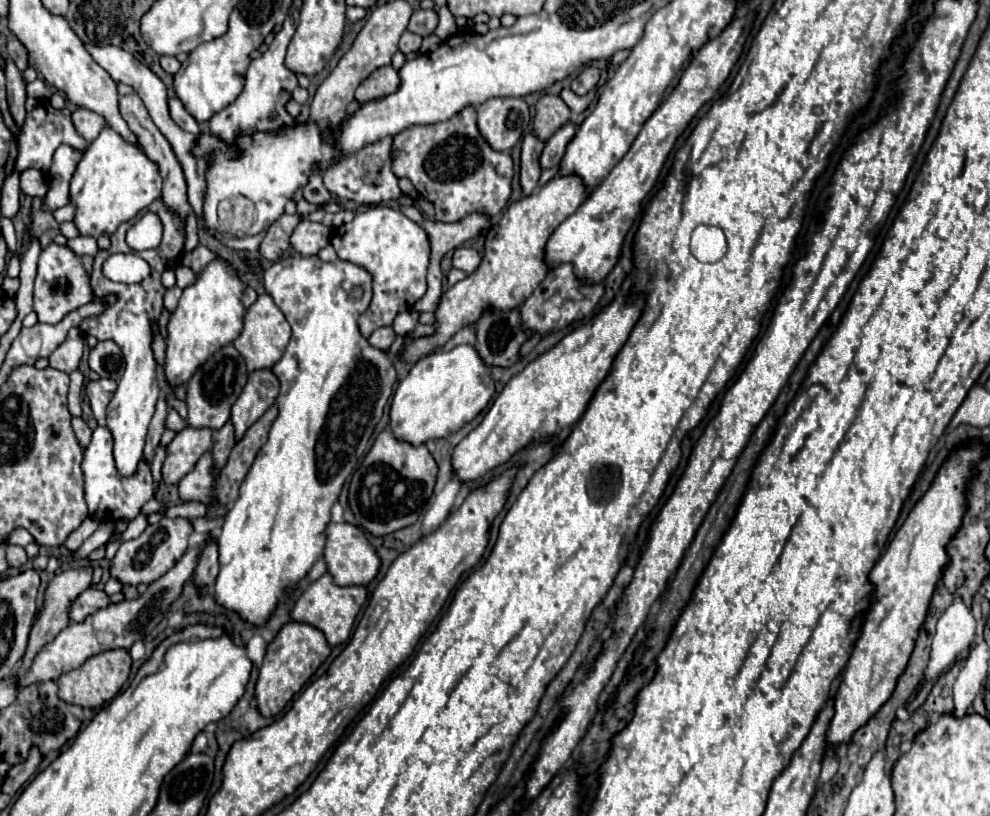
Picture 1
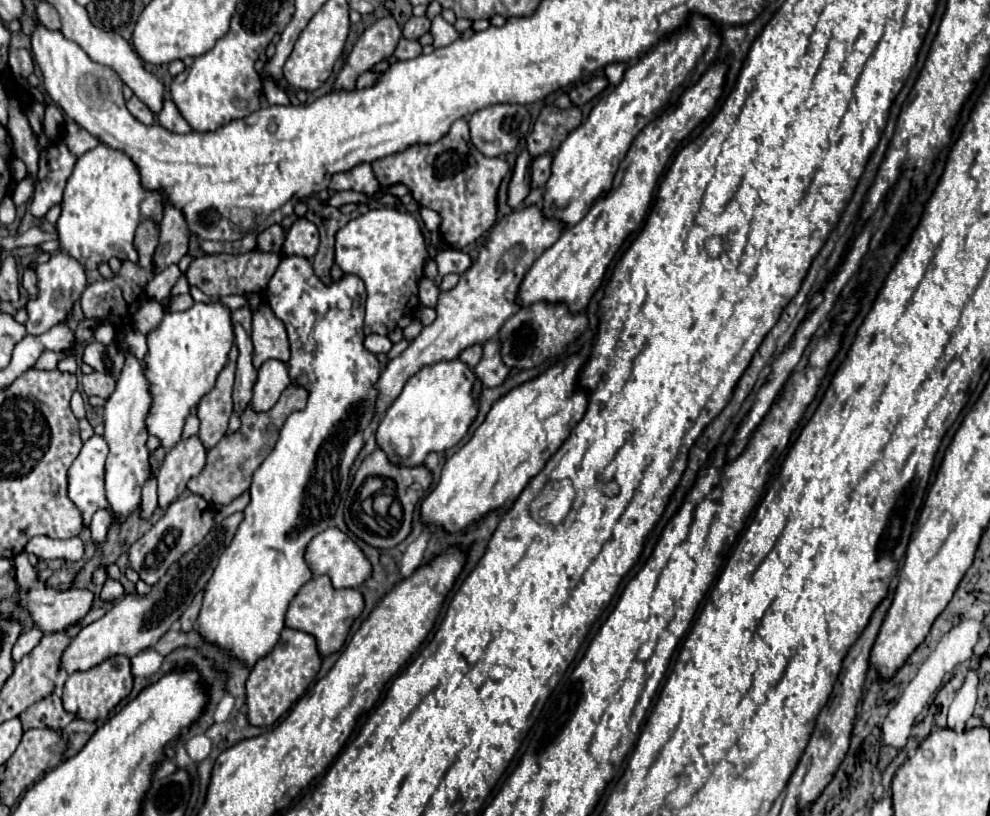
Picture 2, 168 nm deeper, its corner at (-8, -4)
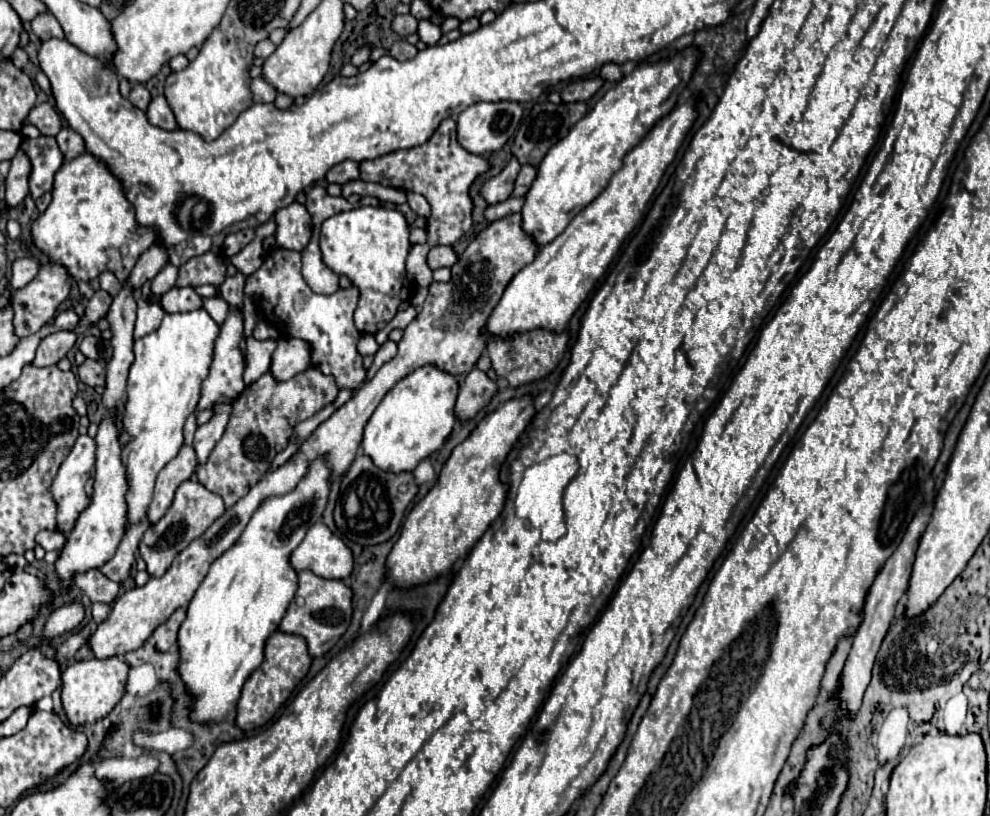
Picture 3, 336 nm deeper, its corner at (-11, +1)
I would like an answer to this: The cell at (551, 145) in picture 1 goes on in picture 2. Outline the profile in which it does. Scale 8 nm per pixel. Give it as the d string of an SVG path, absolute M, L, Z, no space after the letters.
M550 153L540 155L540 157L536 157L532 161L532 173L530 173L530 177L532 177L532 183L530 183L532 189L546 185L548 177L550 177L550 163L552 163L552 155Z

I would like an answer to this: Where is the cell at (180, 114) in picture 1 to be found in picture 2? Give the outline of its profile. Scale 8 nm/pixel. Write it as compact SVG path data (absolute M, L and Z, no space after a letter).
M164 99L164 105L160 109L160 113L156 115L158 125L162 125L164 129L172 131L172 133L190 133L190 125L184 121L184 117L180 115L180 111L176 109L176 105L172 103L172 99Z

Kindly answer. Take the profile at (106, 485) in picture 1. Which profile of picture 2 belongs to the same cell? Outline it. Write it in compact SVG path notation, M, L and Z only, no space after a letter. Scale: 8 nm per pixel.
M92 435L84 441L80 455L68 469L68 497L76 503L80 515L84 515L84 527L92 519L96 509L110 509L104 495L104 461L108 445L104 437Z

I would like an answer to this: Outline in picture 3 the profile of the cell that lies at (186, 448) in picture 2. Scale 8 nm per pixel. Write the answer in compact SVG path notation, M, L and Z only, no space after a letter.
M183 446L179 450L179 454L159 472L157 484L155 484L155 494L153 494L153 502L149 506L147 518L151 524L155 524L171 506L173 502L173 494L179 488L181 482L189 480L193 476L193 470L197 466L197 454L193 446Z

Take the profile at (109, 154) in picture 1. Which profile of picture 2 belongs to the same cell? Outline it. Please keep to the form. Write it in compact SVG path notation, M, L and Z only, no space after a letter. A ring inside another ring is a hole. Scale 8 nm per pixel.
M102 143L92 151L78 157L72 175L66 181L64 197L62 197L62 213L56 221L60 251L78 259L78 263L90 271L100 263L108 263L112 257L136 261L138 253L132 247L134 231L144 219L152 219L160 223L164 203L158 191L146 191L140 185L140 175L136 165L122 153ZM108 247L112 251L108 251Z

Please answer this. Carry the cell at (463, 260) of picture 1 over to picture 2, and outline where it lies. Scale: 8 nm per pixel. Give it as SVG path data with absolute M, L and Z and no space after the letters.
M440 249L438 255L434 257L436 259L436 265L438 265L438 275L435 278L436 285L440 285L444 275L448 273L458 273L462 275L468 267L470 267L470 257L464 253L464 251L458 251L458 249Z

